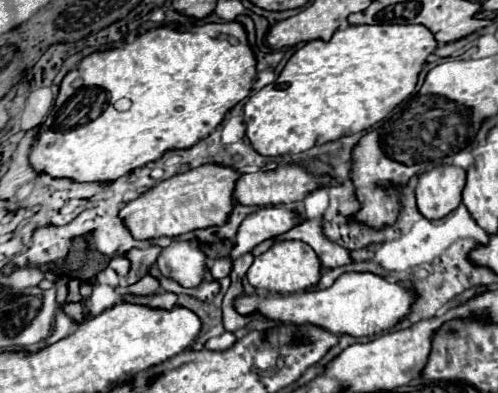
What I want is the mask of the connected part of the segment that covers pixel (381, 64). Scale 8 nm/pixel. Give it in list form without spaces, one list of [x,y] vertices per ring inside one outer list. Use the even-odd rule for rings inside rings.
[[[373,24],[349,26],[337,30],[331,40],[311,40],[299,48],[285,64],[273,84],[255,92],[245,104],[245,126],[251,146],[263,156],[299,154],[317,144],[357,134],[381,122],[397,104],[407,100],[415,90],[417,76],[427,56],[437,48],[433,34],[421,24]]]

